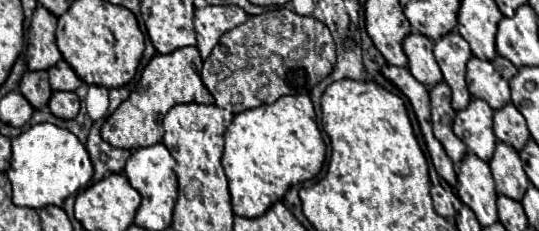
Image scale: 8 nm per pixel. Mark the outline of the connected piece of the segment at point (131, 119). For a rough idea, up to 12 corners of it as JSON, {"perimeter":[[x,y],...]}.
{"perimeter":[[195,47],[157,53],[101,137],[139,149],[163,141],[177,103],[213,103]]}

